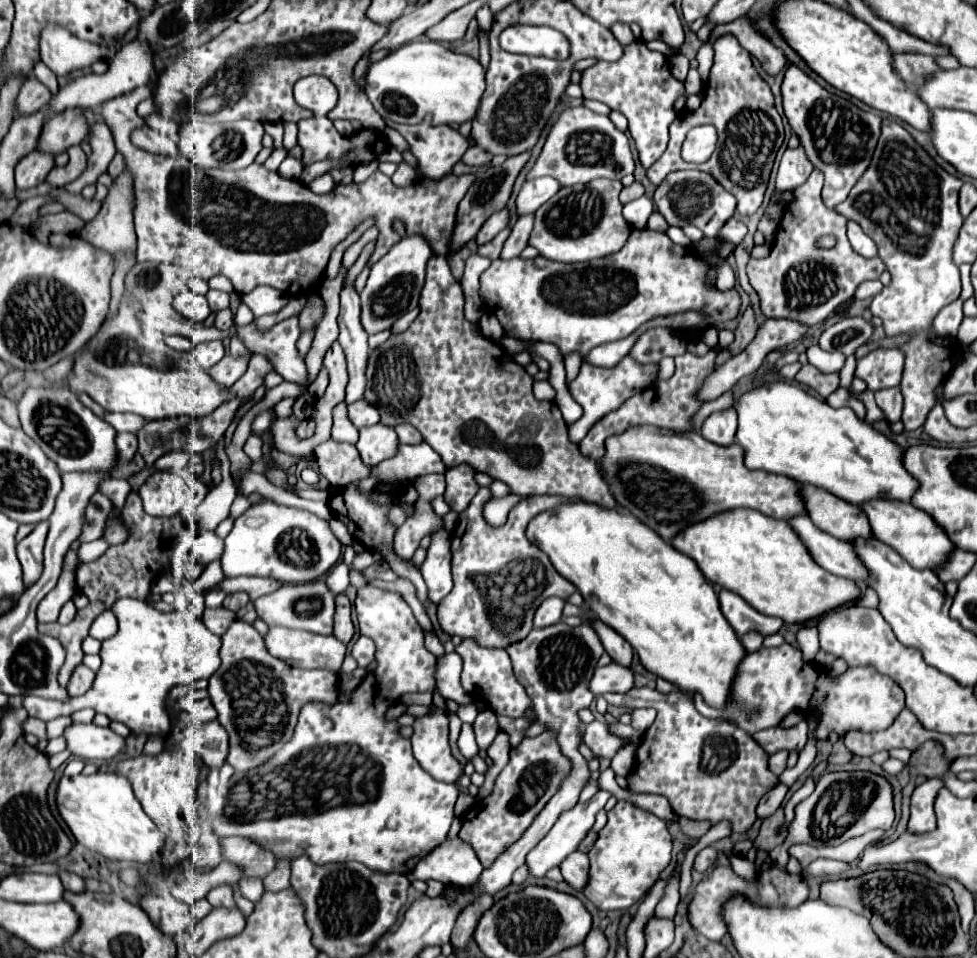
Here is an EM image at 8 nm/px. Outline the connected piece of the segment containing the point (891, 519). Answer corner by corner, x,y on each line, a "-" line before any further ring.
879,498
879,500
871,500
863,504
861,508
869,516
873,536
885,542
887,546
893,546
911,566
937,570
937,566
945,562
945,554
949,554
949,550
955,550
945,530
941,530
941,526
937,526
937,522
929,518
929,514
925,514
923,510
917,510
909,502
895,502
895,500

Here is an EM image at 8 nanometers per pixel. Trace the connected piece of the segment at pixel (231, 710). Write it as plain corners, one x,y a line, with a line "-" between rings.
235,620
229,630
221,636
221,666
217,672
209,678
209,698
217,710
217,720
229,734
229,756
227,764
231,764
237,772
245,772
251,768
261,766
267,762
289,738
293,738
293,730
301,712
301,706
309,702
323,702
323,704
337,704
339,696
339,676
329,670
299,670
291,668
285,662
273,658
265,650
263,636
253,628
253,624
247,624
243,620

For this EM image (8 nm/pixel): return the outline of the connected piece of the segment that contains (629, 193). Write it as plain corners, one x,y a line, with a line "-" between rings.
634,182
631,186
622,189
619,199
623,205
643,196
644,190
637,190
637,186
635,186
637,184
637,182

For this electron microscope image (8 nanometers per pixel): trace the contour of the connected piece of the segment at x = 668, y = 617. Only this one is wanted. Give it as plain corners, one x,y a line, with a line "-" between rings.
589,502
563,504
535,516
527,526
527,536
549,556
555,570
577,586
585,604
593,608
593,614
633,646
637,656
641,656
641,664
651,674
671,682
683,692
701,694
703,702
715,710
725,710
737,666
747,652
729,622
725,622
713,586
689,556
677,552
671,544
661,540
657,532
637,522
633,514
619,514

